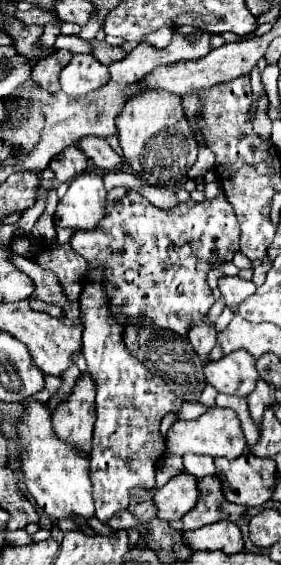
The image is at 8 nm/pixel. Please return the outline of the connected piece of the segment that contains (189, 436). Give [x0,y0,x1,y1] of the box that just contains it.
[167,409,245,459]

